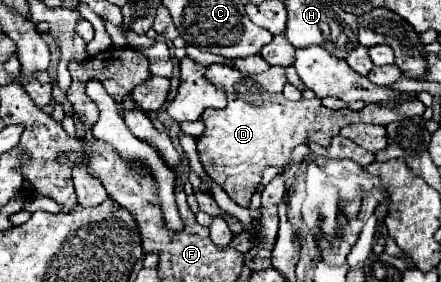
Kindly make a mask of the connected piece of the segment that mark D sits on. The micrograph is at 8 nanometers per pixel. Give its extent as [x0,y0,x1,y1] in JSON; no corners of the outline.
[197,63,425,207]

